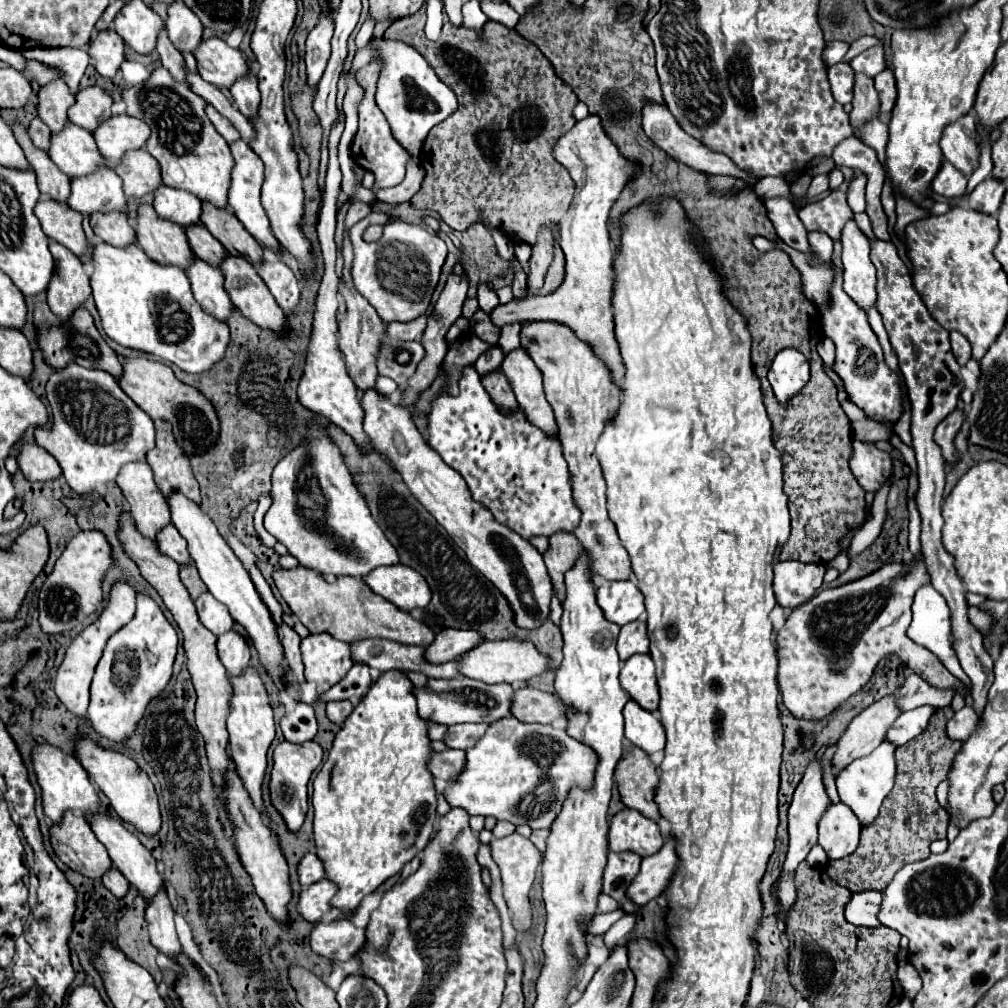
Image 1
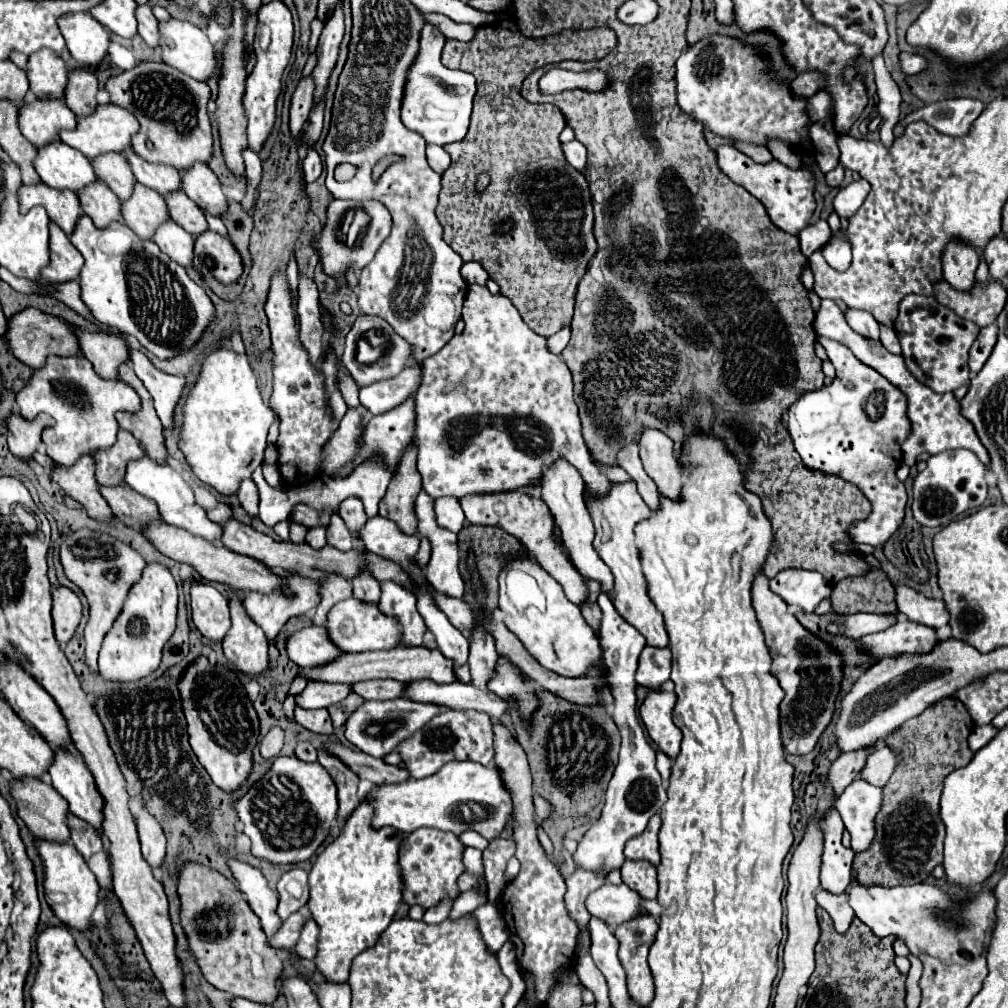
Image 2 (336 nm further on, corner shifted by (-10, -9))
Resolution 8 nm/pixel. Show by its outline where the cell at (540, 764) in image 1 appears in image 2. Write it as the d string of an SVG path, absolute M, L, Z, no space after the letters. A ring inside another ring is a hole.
M470 760L444 764L436 774L420 780L406 780L400 784L380 784L366 792L364 800L374 808L374 816L370 820L372 828L392 826L402 834L410 834L418 828L430 826L438 830L450 830L454 834L462 834L466 830L476 830L484 838L496 838L504 824L510 822L512 804L510 794L502 786L502 778L498 770L490 764L482 768L482 764L474 764Z

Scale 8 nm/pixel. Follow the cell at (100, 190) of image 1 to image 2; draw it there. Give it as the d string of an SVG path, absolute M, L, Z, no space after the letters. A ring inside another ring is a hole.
M54 140L44 148L38 148L34 168L44 184L58 190L66 188L78 192L86 184L98 180L94 176L90 160L82 152L70 148L68 144L62 144L60 140Z

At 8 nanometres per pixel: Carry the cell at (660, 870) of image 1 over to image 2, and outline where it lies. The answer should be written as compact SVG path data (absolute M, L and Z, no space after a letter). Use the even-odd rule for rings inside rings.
M608 882L586 898L586 910L608 926L616 926L632 920L640 912L640 902L642 898L626 884L614 886Z

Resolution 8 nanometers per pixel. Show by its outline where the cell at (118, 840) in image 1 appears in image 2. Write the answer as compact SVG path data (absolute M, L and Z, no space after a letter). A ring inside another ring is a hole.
M56 748L54 750L54 762L50 764L48 772L52 776L52 786L68 802L70 812L76 814L82 820L88 820L90 826L94 826L96 830L100 830L102 828L102 796L96 790L94 778L90 774L90 770L86 768L82 756L78 752L70 752L70 748Z

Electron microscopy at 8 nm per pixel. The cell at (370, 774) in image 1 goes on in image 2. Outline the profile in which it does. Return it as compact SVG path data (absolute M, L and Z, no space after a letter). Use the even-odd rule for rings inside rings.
M362 802L340 828L340 836L318 856L310 872L308 908L320 928L314 966L326 982L346 982L352 960L372 948L392 922L402 900L398 840L402 840L402 834L394 832L394 828L380 828L378 832L370 828L370 804Z

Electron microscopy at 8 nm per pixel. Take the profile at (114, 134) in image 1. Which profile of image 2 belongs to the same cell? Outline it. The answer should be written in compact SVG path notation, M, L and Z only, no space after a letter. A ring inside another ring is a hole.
M98 104L88 116L80 116L74 130L62 130L58 136L64 144L80 150L84 156L94 158L104 152L124 152L130 148L130 138L138 132L140 124L132 112L114 104Z

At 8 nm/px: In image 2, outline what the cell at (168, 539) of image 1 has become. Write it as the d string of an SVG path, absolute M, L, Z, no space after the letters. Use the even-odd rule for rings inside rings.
M100 486L100 494L108 502L112 514L130 528L138 530L142 524L146 524L146 520L158 520L158 508L154 508L154 500L138 496L138 492L132 488Z

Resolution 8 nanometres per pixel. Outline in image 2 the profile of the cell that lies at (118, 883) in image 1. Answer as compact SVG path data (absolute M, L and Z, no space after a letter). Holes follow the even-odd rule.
M68 814L68 826L70 826L70 840L84 858L92 856L92 848L102 848L100 836L86 820L80 820L78 816Z

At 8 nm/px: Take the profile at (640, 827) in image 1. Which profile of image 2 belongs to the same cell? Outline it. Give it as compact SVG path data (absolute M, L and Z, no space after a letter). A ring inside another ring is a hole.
M660 814L652 816L648 830L626 842L624 856L628 860L648 860L654 866L658 866L660 864L660 852L658 852L658 830L660 830L660 826L662 826Z

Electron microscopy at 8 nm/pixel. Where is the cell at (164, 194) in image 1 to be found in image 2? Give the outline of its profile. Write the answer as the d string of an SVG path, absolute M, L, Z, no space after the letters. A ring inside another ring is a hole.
M126 150L126 160L134 178L144 186L154 188L158 194L166 196L180 188L180 172L176 168L170 168L168 164L152 164L132 150Z

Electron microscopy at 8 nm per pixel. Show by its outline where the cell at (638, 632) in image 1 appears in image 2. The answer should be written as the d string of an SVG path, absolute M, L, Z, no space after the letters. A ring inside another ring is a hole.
M646 646L640 654L636 680L640 686L644 686L648 690L658 690L664 682L670 680L670 666L672 666L670 648Z

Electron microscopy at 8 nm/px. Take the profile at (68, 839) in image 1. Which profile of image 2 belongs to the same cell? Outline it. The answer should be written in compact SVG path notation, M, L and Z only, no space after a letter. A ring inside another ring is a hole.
M24 776L22 780L12 778L10 780L10 796L16 802L18 816L26 822L26 826L30 828L30 832L34 836L56 840L56 842L66 842L70 838L70 830L68 830L68 824L66 824L68 804L52 786L40 782L38 778L32 778L32 776Z

